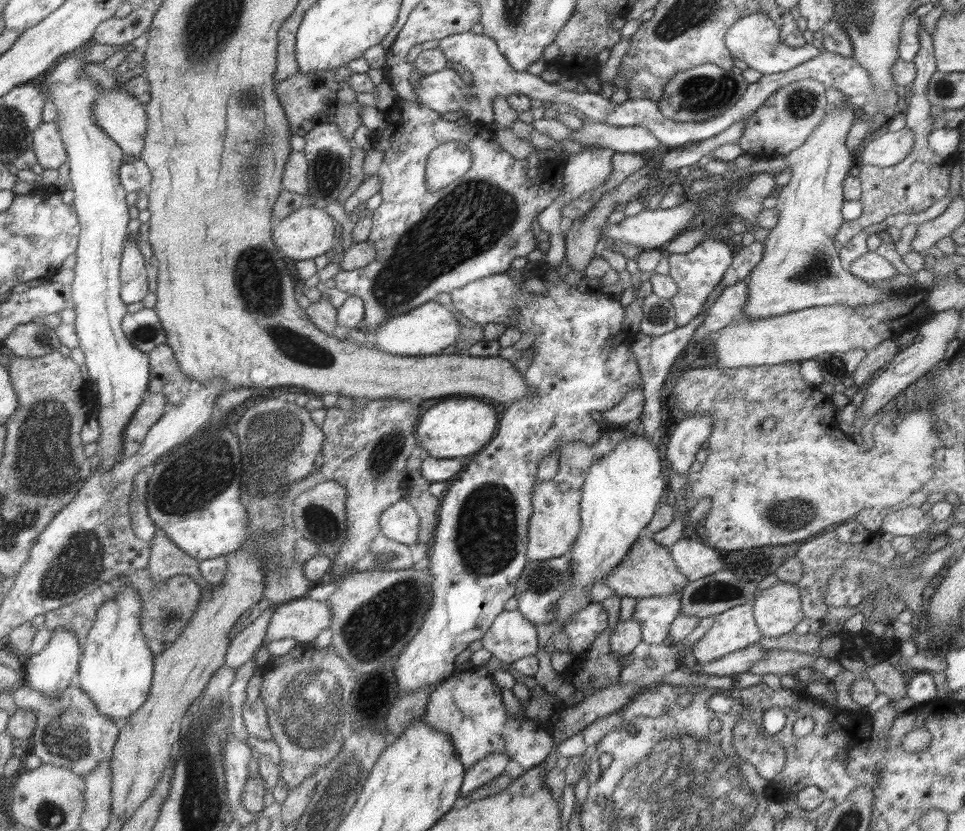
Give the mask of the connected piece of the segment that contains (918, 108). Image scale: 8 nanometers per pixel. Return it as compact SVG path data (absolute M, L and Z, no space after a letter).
M922 23L919 24L919 50L913 57L915 67L915 78L913 82L913 92L909 105L902 112L905 118L905 126L913 132L914 142L909 155L898 164L891 167L880 168L879 166L870 166L869 164L860 164L857 168L860 181L859 203L862 205L862 214L850 220L843 222L838 228L834 247L837 251L847 244L847 241L853 238L855 234L871 226L880 223L887 217L896 214L918 214L931 207L937 200L942 200L948 194L949 190L949 168L943 164L943 159L936 156L928 146L928 134L933 130L931 119L929 119L929 108L932 104L925 97L925 88L935 72L935 57L932 47L932 35L925 31Z

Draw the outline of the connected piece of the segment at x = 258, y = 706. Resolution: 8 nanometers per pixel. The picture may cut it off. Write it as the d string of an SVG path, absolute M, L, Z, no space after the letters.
M257 667L246 685L246 697L241 710L241 718L243 718L243 725L248 733L266 741L272 739L272 734L268 725L265 705L259 698L258 690L261 682L262 670Z

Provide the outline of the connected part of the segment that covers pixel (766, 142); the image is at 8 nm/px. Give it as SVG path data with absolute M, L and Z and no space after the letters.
M814 78L793 80L785 86L779 86L743 120L744 130L737 144L743 153L753 155L757 161L787 155L811 135L815 125L823 119L827 106L822 82Z

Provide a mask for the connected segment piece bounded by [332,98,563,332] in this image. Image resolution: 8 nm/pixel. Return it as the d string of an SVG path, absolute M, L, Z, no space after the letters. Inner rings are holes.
M396 99L396 104L389 111L385 112L386 124L388 129L381 132L374 132L372 137L372 147L383 152L383 159L379 166L376 176L380 179L380 194L381 205L375 208L371 212L371 230L366 240L371 242L371 246L375 248L375 256L372 262L369 262L364 268L357 268L351 271L337 272L333 276L332 280L335 281L334 291L340 291L345 296L357 296L364 304L364 316L362 318L364 322L365 330L373 329L383 323L385 319L389 317L397 316L401 313L410 311L411 308L415 308L427 301L436 300L435 296L440 292L450 293L453 291L453 287L459 288L472 282L473 280L479 280L485 276L495 275L498 273L505 273L511 266L511 260L513 258L519 258L519 256L525 257L529 252L536 250L535 233L531 231L531 222L545 209L549 204L552 204L562 194L563 184L562 182L538 182L538 180L528 179L526 180L526 171L528 170L527 160L516 160L511 157L507 152L504 152L494 140L493 127L486 127L485 125L477 125L472 123L466 123L464 126L459 126L455 121L447 121L437 114L437 112L427 108L427 106L421 105L417 101ZM456 141L462 143L468 152L471 152L471 165L467 170L467 173L461 177L458 181L451 182L447 187L439 189L437 192L428 192L425 181L425 166L428 155L433 148L439 147L447 142Z

